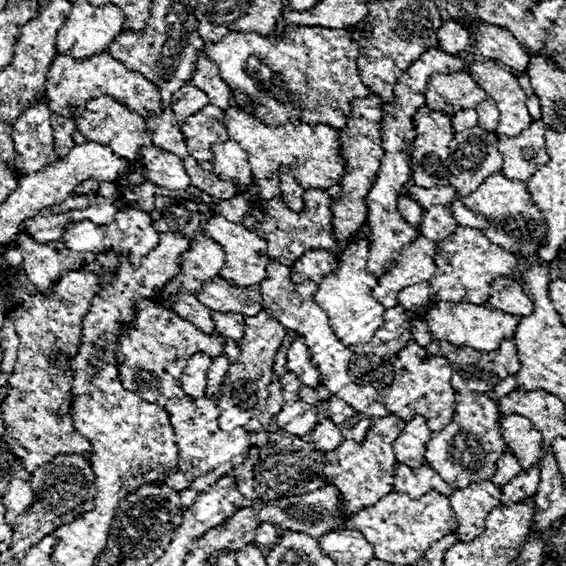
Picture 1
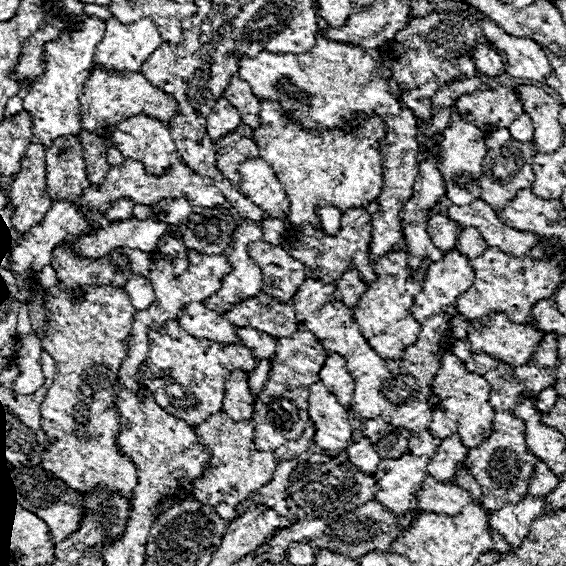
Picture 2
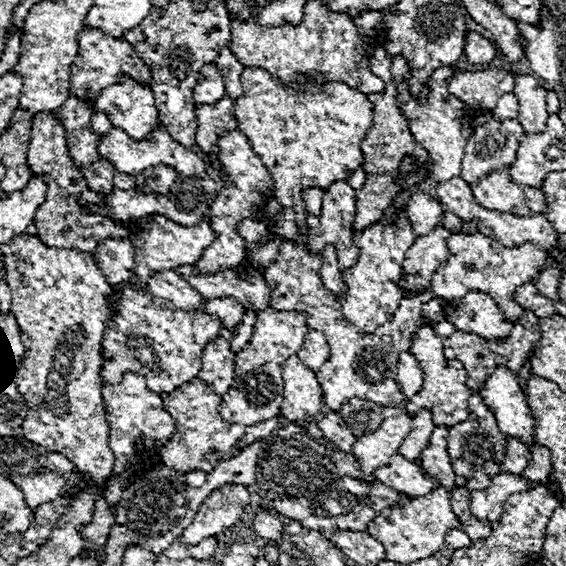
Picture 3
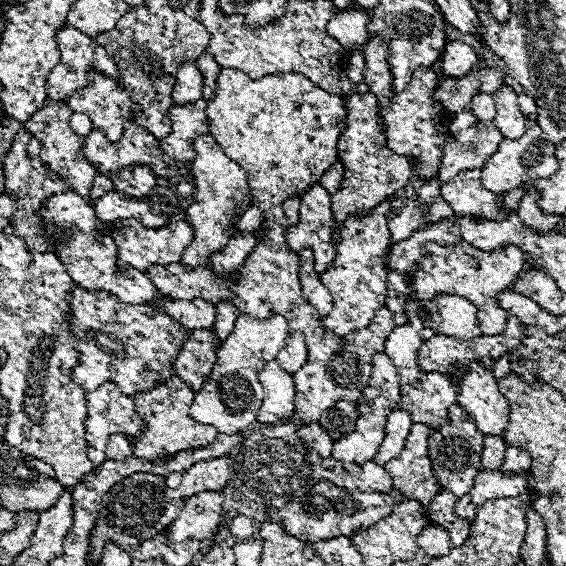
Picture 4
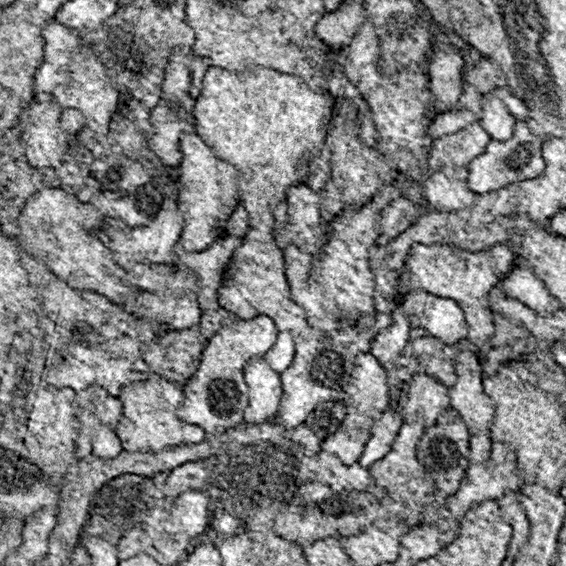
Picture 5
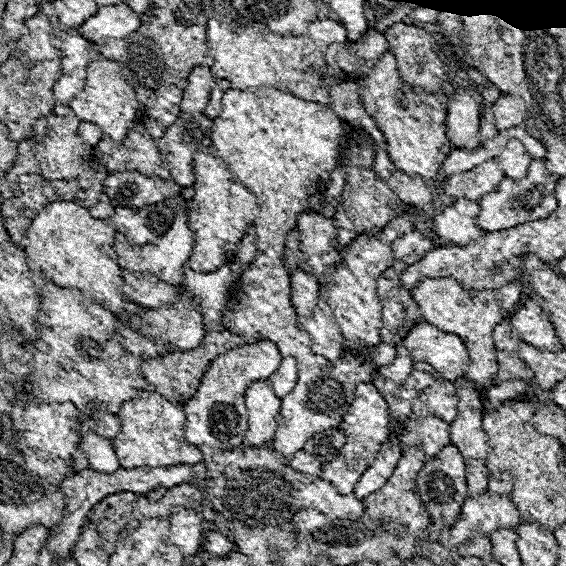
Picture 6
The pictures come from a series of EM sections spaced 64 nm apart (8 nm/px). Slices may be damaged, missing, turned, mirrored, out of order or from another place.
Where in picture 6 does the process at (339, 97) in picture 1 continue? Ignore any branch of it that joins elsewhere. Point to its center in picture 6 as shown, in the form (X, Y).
(245, 50)

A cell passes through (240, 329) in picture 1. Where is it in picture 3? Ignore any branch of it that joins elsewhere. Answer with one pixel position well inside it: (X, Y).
(231, 313)

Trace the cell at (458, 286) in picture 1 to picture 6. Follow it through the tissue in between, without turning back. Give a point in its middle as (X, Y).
(443, 303)

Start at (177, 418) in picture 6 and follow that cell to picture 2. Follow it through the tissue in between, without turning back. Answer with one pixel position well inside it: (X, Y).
(235, 469)

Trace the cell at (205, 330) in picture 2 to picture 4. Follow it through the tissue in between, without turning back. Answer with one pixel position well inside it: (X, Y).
(91, 257)

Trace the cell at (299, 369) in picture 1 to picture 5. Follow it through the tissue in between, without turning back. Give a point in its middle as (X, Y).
(281, 358)

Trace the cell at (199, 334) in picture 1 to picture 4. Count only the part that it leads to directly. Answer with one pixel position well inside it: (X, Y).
(134, 346)

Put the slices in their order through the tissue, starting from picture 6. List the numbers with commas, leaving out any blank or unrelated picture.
6, 5, 4, 3, 2, 1

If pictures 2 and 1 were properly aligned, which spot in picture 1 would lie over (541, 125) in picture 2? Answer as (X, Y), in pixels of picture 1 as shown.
(508, 108)

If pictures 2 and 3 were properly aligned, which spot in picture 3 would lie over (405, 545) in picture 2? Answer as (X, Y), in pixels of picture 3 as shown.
(375, 524)

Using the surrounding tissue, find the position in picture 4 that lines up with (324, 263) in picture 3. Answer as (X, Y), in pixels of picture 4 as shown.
(300, 269)

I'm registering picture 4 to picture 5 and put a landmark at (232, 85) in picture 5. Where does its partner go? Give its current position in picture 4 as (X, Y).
(245, 84)

